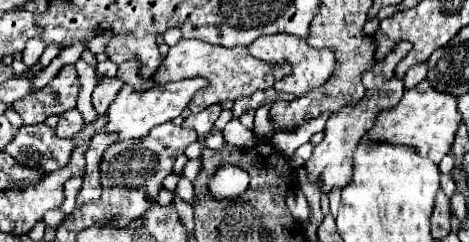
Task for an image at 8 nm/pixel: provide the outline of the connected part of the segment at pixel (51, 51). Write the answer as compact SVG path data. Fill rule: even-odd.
M56 44L47 46L40 59L31 68L31 75L35 75L38 71L45 68L61 52L61 49L62 48Z

